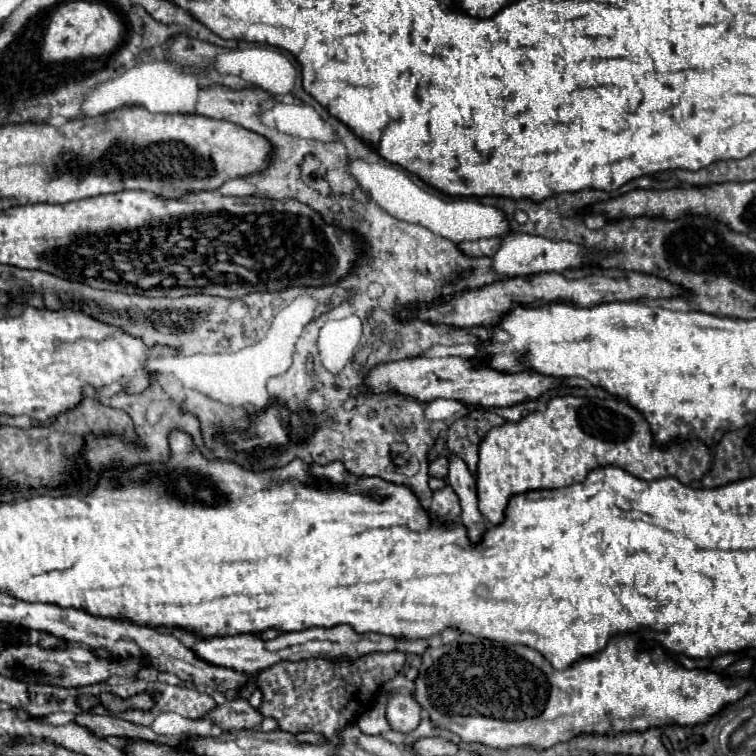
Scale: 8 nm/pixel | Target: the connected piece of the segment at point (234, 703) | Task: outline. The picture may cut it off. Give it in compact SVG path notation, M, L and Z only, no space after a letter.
M244 698L228 700L220 706L216 706L212 712L204 716L212 724L216 724L222 730L240 730L240 728L256 728L264 720L264 716L248 704Z

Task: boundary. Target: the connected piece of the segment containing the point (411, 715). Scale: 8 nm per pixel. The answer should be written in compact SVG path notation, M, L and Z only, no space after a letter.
M396 692L388 700L386 720L392 730L408 734L420 724L420 712L422 708L410 692Z

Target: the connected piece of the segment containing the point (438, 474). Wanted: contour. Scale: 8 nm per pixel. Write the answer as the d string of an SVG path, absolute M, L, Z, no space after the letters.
M440 456L440 458L436 458L434 462L430 462L428 474L434 476L434 478L444 480L444 478L448 476L448 458L446 458L446 456Z

